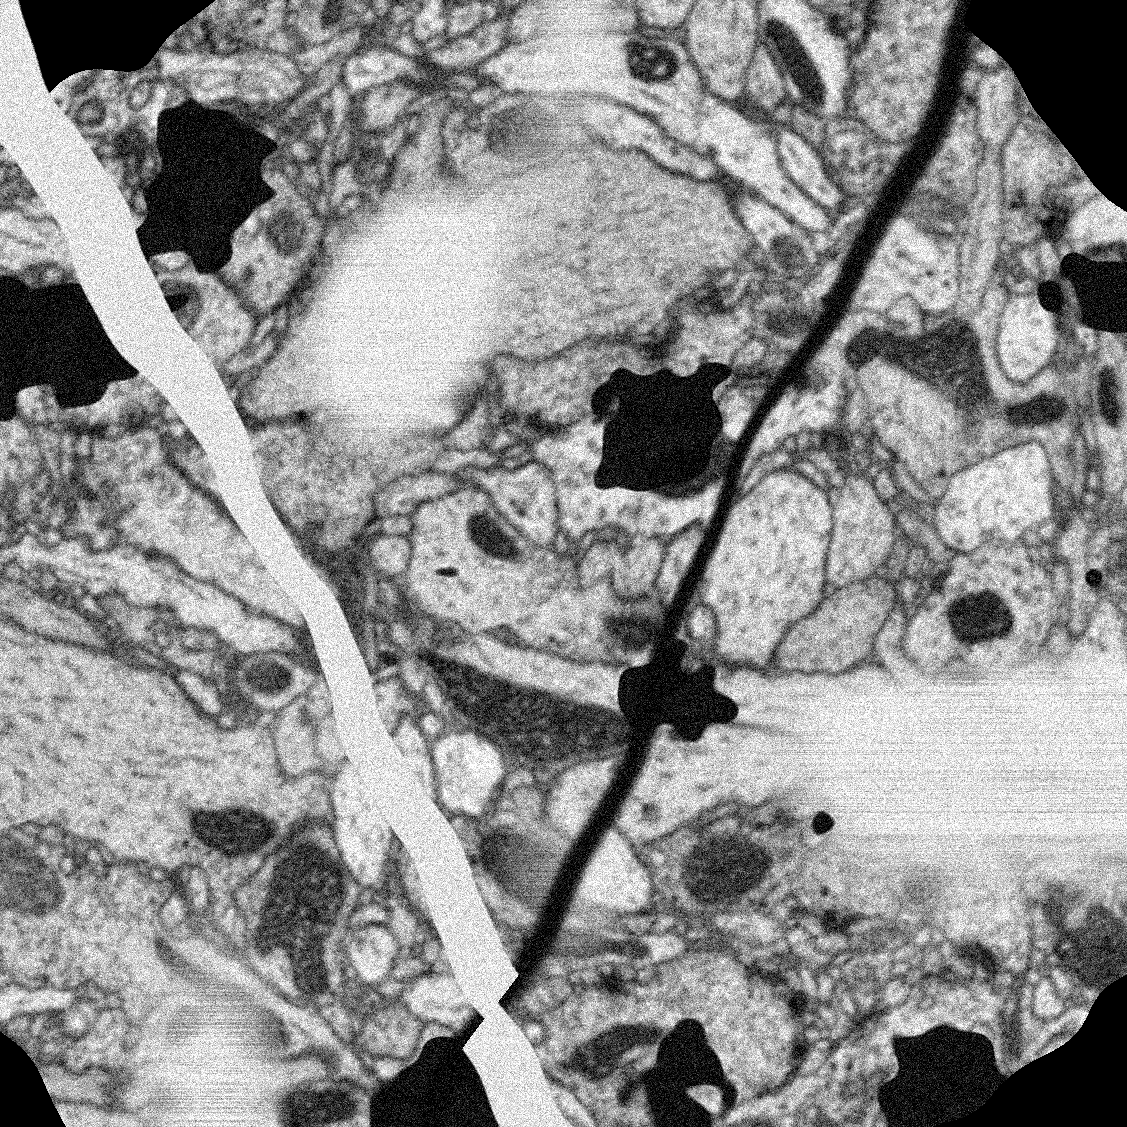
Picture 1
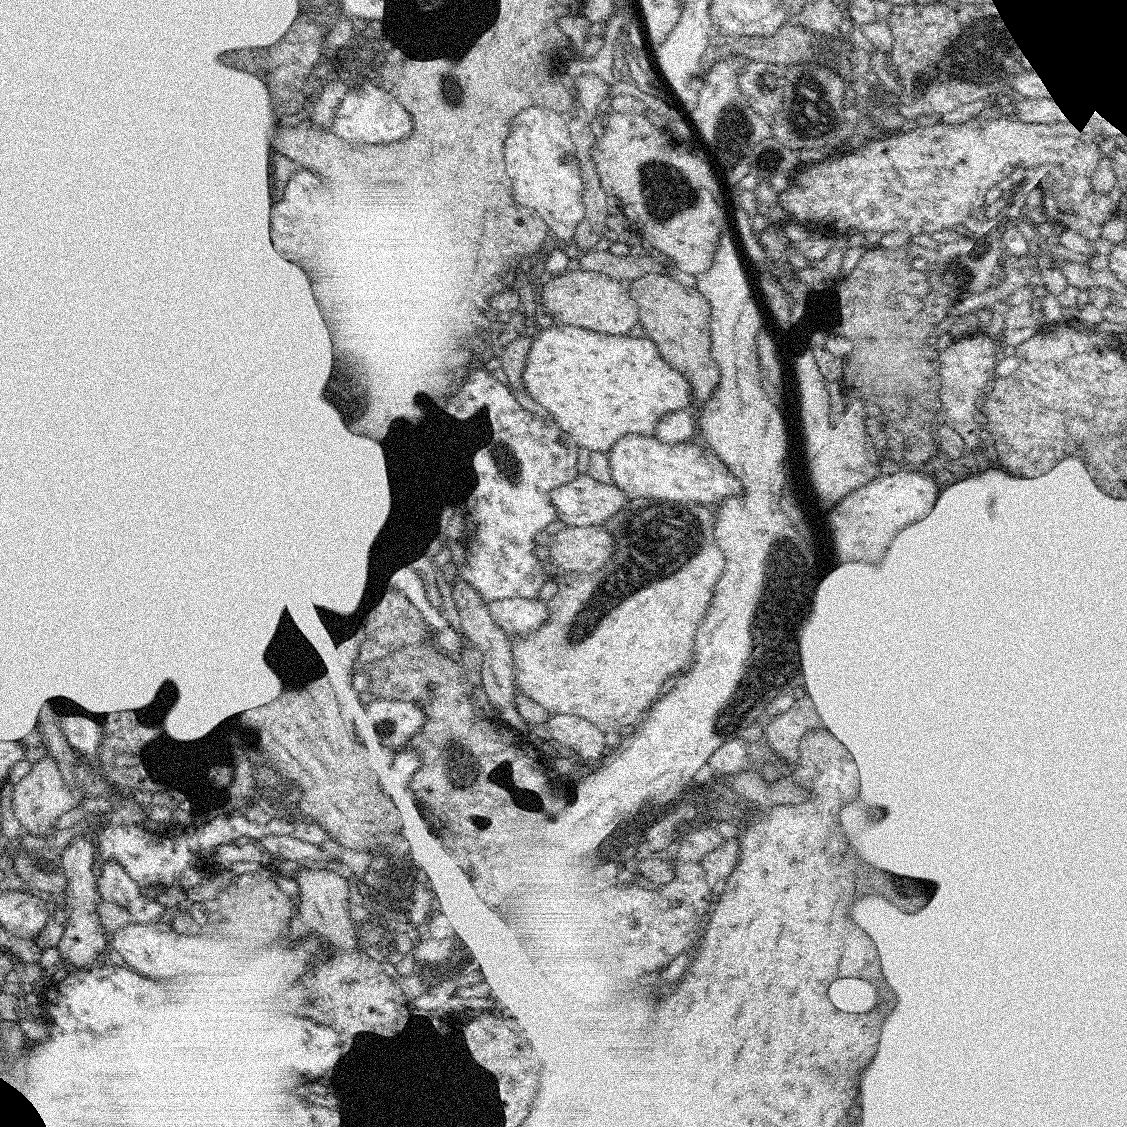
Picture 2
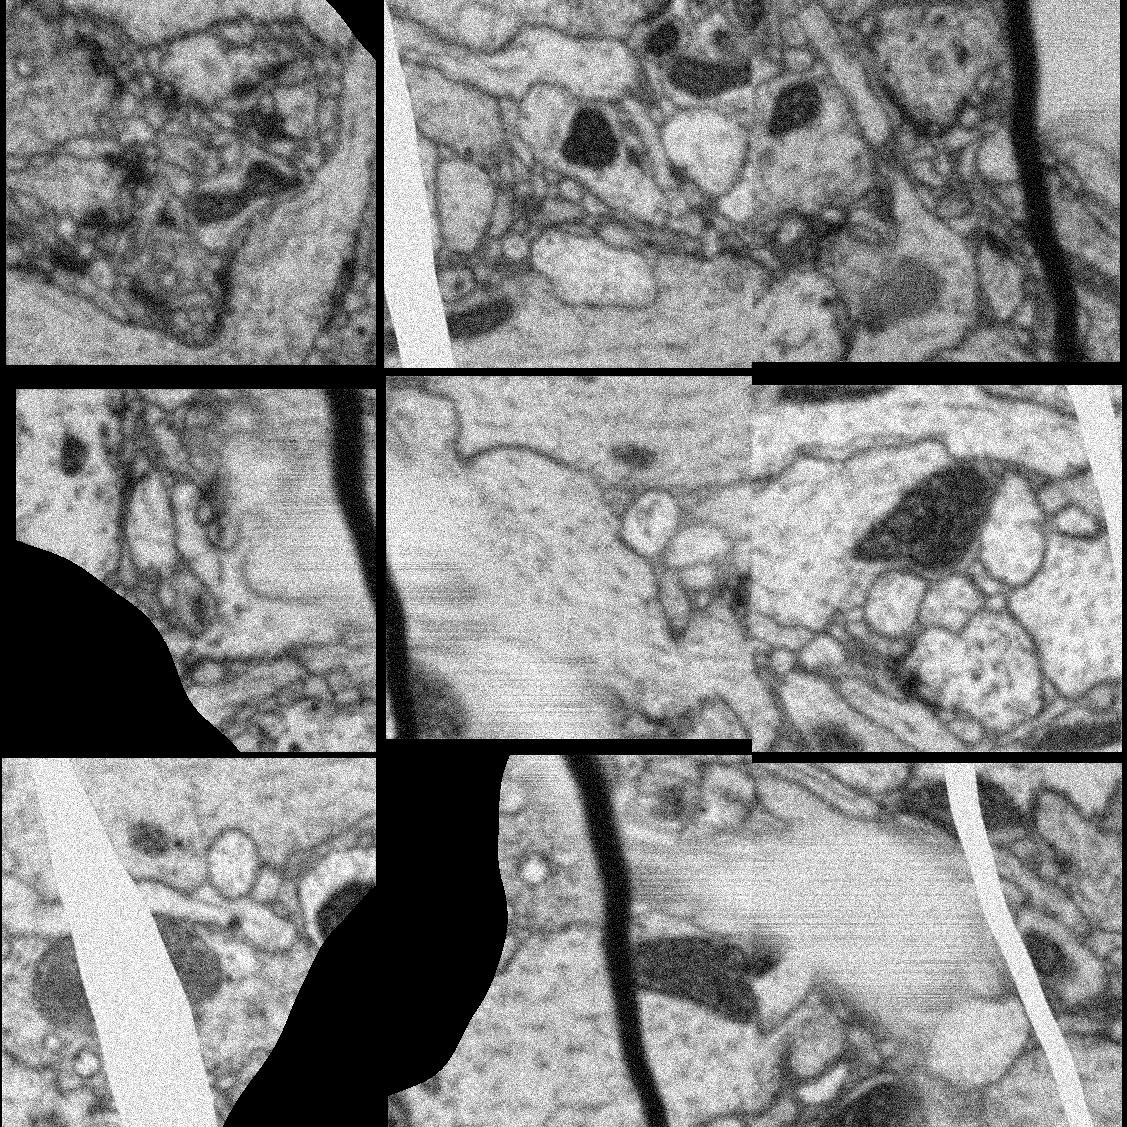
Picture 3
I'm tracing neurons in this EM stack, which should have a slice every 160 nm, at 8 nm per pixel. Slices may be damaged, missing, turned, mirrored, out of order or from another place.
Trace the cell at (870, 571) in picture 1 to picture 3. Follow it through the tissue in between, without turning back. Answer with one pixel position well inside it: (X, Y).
(468, 196)

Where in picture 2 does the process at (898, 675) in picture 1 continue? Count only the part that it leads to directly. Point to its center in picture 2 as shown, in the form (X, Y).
(629, 267)

